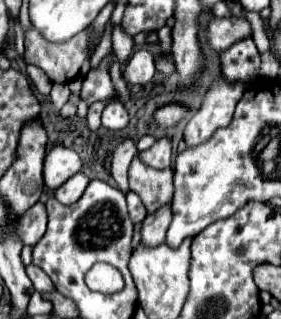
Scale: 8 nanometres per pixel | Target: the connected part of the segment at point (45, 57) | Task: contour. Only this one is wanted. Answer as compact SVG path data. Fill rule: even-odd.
M31 28L25 34L25 62L39 66L51 82L71 82L87 58L87 44L89 28L63 44L47 42L37 36L35 28Z

